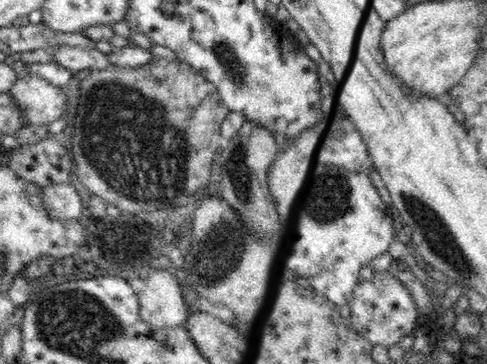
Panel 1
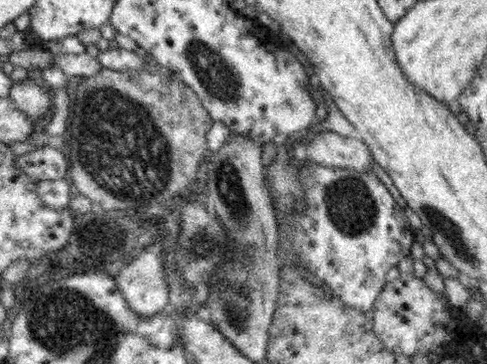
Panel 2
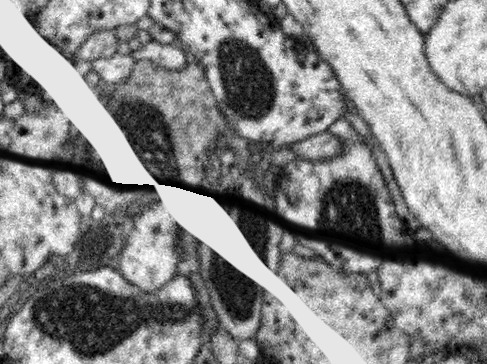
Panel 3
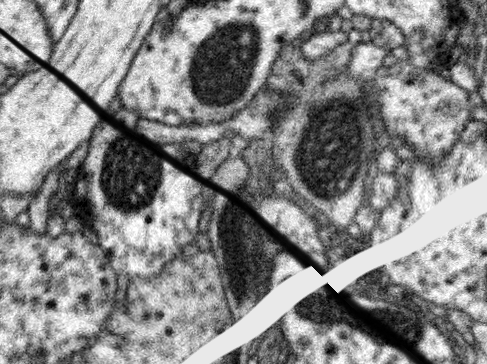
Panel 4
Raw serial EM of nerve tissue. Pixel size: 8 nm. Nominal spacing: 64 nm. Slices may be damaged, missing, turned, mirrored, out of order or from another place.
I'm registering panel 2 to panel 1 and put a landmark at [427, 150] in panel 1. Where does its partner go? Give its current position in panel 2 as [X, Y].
[439, 164]

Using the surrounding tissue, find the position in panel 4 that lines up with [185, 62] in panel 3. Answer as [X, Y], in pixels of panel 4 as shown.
[305, 48]

